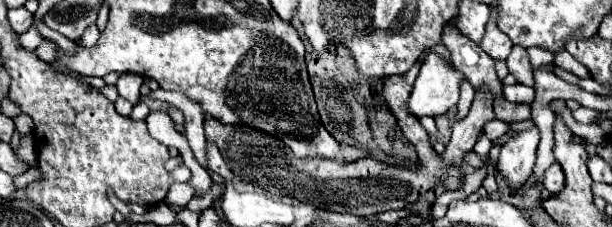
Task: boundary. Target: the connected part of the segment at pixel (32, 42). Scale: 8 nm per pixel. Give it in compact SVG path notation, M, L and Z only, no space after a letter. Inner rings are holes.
M32 27L30 31L26 31L26 33L18 35L18 41L20 41L20 45L24 45L24 49L36 49L36 47L40 45L42 37L40 37L40 33Z

